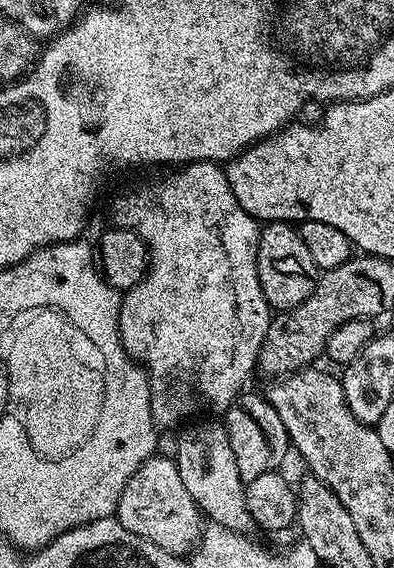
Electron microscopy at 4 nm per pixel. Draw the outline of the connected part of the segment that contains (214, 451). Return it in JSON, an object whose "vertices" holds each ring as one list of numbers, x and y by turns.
{"vertices":[[207,421,192,422,178,432,179,448,173,458,181,473,181,482,211,523,242,535,251,535,256,526,251,520,249,505,245,505,247,488,237,473,237,457,233,457,233,449,229,445,229,433,222,422,203,422]]}

